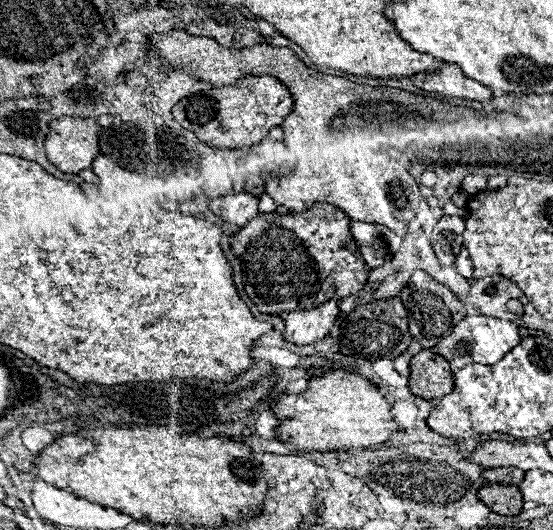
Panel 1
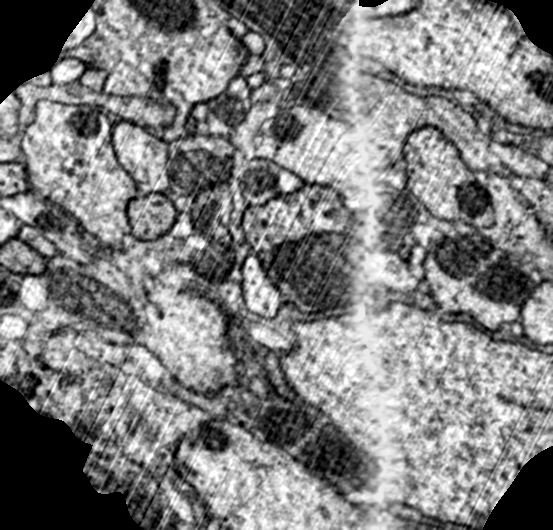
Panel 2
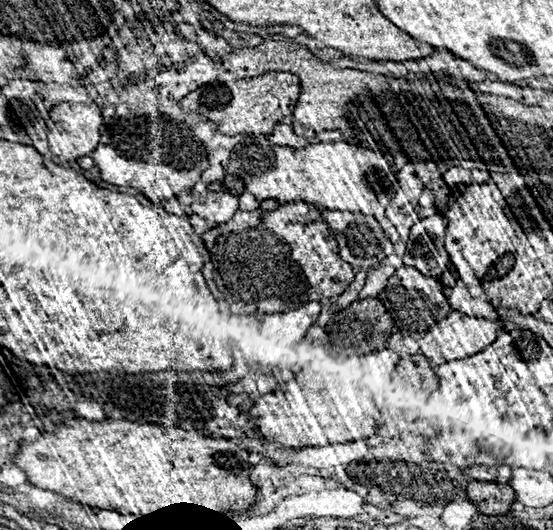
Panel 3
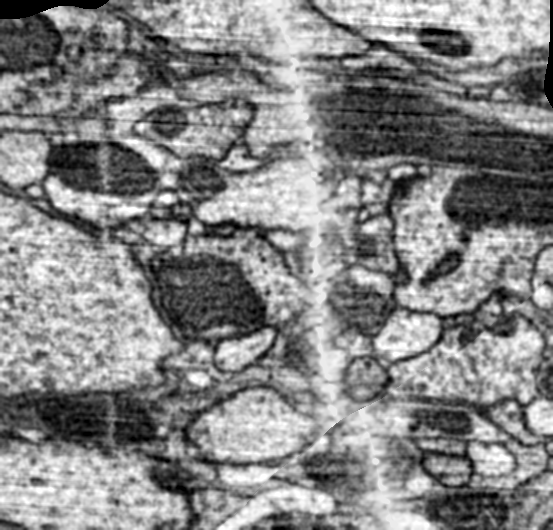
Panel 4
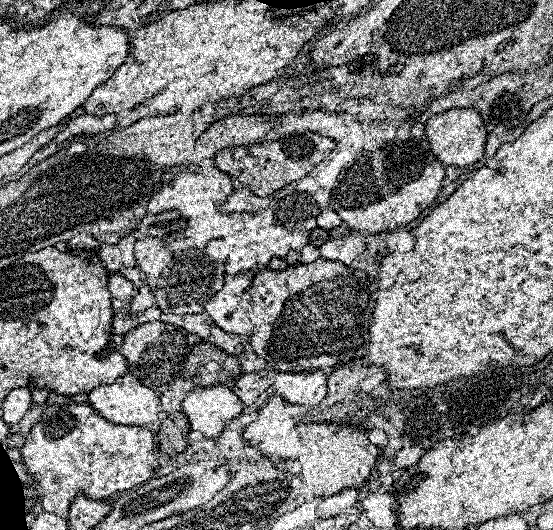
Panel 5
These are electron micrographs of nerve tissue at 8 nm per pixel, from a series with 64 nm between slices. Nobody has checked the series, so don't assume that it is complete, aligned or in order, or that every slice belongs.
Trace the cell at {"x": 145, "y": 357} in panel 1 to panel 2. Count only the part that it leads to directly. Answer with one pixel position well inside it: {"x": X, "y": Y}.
{"x": 440, "y": 416}

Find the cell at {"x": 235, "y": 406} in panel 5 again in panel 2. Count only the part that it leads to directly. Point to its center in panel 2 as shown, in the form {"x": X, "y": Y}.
{"x": 181, "y": 226}

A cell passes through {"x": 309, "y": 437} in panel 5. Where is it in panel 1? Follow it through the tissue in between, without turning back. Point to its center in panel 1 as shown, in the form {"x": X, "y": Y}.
{"x": 340, "y": 410}

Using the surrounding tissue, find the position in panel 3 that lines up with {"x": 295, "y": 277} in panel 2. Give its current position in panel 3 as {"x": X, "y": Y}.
{"x": 271, "y": 291}

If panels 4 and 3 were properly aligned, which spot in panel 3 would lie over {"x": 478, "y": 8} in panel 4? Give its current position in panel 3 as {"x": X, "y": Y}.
{"x": 537, "y": 11}

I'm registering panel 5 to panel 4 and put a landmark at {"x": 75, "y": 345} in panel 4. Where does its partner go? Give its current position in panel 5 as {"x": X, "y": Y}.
{"x": 457, "y": 336}

